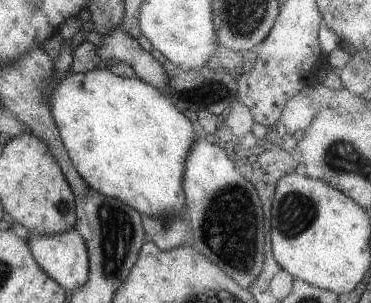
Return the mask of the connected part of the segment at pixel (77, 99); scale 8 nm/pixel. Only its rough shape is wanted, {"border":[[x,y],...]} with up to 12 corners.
{"border":[[104,64],[57,76],[50,110],[93,191],[186,217],[196,130]]}

